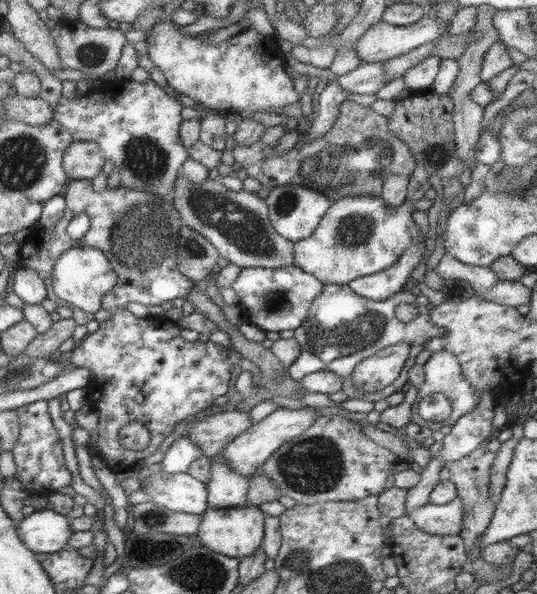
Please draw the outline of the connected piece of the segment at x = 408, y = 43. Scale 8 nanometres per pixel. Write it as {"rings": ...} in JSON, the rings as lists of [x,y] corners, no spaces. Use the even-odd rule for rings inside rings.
{"rings":[[[427,16],[412,25],[390,25],[378,21],[366,29],[353,50],[361,62],[382,62],[444,35],[449,24],[436,22]]]}

